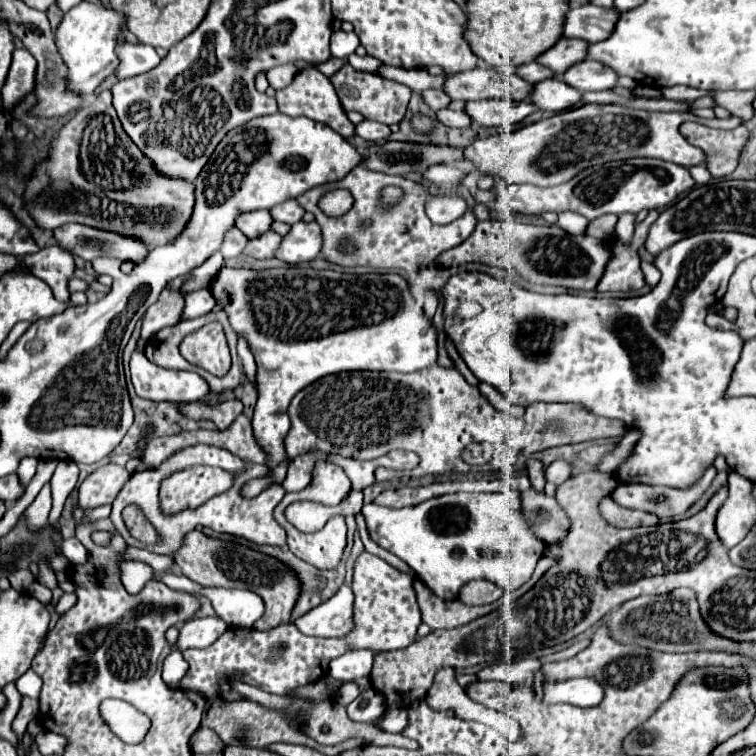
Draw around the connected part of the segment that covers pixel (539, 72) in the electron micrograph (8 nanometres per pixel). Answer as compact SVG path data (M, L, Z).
M525 63L525 65L517 67L515 73L521 75L521 79L525 79L529 83L537 83L537 81L543 81L547 77L553 77L553 73L547 67L541 67L539 63Z

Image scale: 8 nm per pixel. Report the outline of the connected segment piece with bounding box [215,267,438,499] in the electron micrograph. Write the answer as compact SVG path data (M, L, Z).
M221 267L215 281L225 281L225 291L229 295L229 305L225 307L227 317L231 327L235 329L237 335L241 335L247 343L251 353L255 355L255 363L257 363L257 375L255 375L255 383L257 383L257 391L259 391L259 399L255 405L255 415L253 415L253 435L255 441L261 449L265 449L267 453L267 467L269 473L265 477L259 479L251 479L249 483L245 483L245 487L241 489L241 495L245 495L247 499L257 497L259 491L265 491L267 487L271 487L273 483L283 485L285 475L287 475L287 467L289 467L289 457L285 453L285 435L289 433L291 421L287 415L287 407L289 401L295 397L295 393L299 393L303 387L307 387L309 383L313 383L319 377L325 377L329 373L339 373L339 371L401 371L401 373L411 373L411 371L419 371L425 369L429 365L437 363L437 333L433 329L433 323L427 321L423 317L423 309L415 303L415 299L409 293L409 287L405 283L403 277L393 275L393 273L365 273L365 275L349 275L349 273L339 273L339 271L331 271L331 269L323 269L323 271L315 271L315 269L305 269L305 267L283 267L283 269L263 269L263 271L253 271L253 269L229 269L229 267Z

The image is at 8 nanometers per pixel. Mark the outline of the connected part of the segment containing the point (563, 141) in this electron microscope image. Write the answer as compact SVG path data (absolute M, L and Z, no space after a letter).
M581 105L579 109L563 111L549 119L521 127L513 133L499 133L487 139L477 139L467 147L465 157L473 161L481 173L499 175L509 183L531 183L537 187L559 185L575 177L585 167L631 157L655 157L683 167L693 167L705 161L705 153L701 149L693 149L681 137L679 125L683 121L697 121L717 129L735 129L743 123L737 115L727 119L701 119L691 113L635 111L619 105Z

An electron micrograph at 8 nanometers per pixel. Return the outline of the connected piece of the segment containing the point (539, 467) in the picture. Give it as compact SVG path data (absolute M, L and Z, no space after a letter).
M527 459L525 465L527 465L527 471L529 471L531 487L533 487L535 491L543 491L543 487L545 487L545 479L543 479L543 463L537 461L537 459Z

